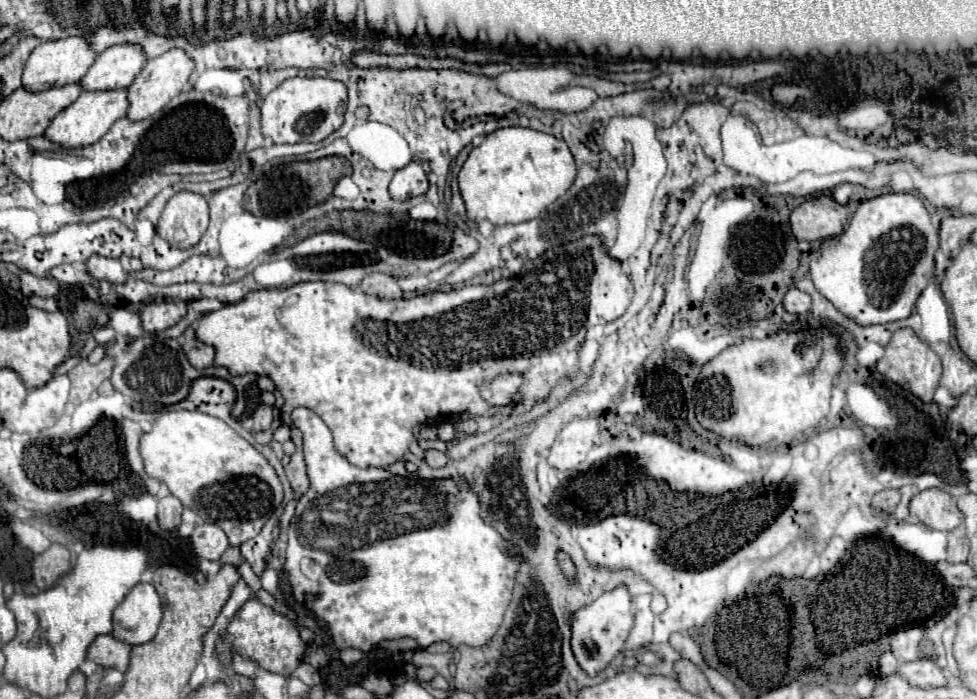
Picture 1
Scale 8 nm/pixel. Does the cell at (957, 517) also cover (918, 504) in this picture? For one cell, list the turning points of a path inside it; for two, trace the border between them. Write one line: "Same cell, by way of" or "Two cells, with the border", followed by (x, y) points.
Same cell, by way of (937, 515)

